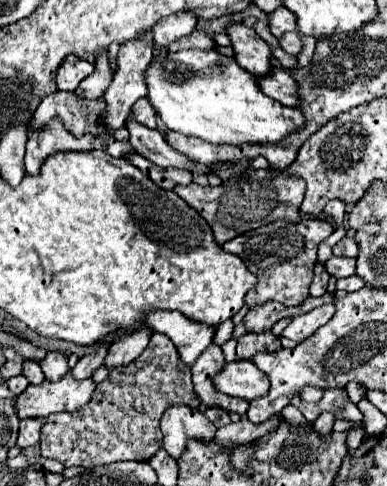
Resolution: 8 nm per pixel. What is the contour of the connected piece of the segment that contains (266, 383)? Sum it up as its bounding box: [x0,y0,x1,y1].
[212,360,270,400]

